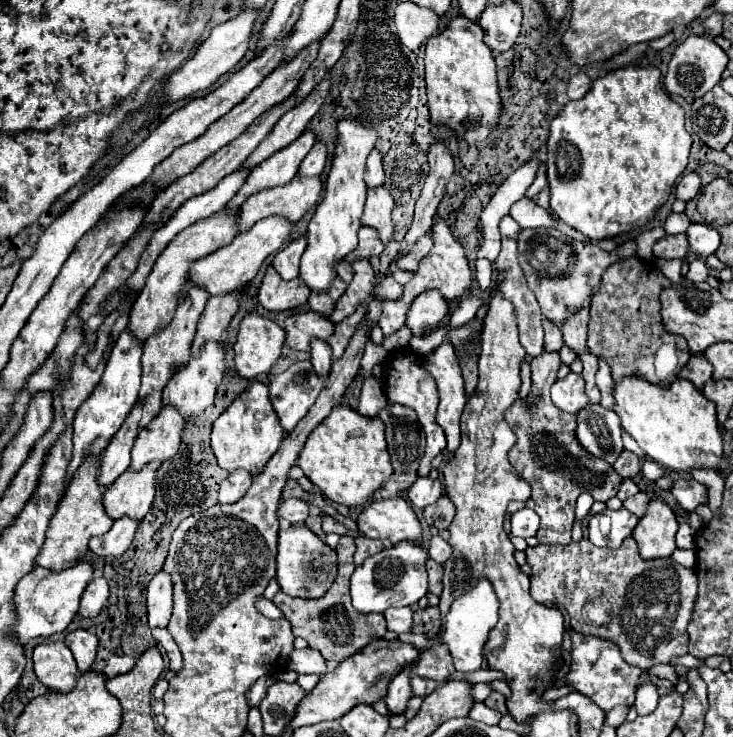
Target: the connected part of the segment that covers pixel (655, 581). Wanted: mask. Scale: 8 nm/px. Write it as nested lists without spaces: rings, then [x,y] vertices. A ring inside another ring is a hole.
[[[630,536],[616,550],[598,548],[588,538],[570,542],[570,546],[538,544],[526,550],[526,560],[532,566],[532,598],[536,602],[558,602],[568,612],[572,630],[614,642],[620,648],[622,658],[630,666],[650,670],[654,666],[654,660],[668,662],[672,656],[684,656],[688,652],[690,636],[686,632],[686,626],[694,612],[698,578],[694,570],[676,564],[672,556],[644,560],[638,554],[636,540]]]

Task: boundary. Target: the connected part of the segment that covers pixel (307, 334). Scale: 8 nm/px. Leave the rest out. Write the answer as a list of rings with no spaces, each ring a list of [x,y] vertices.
[[[300,312],[286,318],[284,332],[286,346],[290,346],[292,350],[310,352],[310,338],[328,340],[328,336],[334,332],[334,324],[318,312]]]

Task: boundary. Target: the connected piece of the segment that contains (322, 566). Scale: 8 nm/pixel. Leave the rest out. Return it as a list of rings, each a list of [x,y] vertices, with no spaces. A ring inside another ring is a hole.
[[[290,526],[278,532],[278,554],[276,554],[276,580],[280,590],[294,598],[322,598],[336,578],[336,550],[326,546],[306,526]]]

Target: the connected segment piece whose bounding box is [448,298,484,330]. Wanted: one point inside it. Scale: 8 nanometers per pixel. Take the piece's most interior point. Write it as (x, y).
(467, 309)

